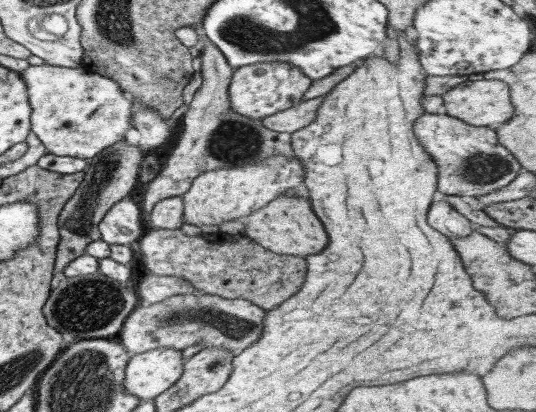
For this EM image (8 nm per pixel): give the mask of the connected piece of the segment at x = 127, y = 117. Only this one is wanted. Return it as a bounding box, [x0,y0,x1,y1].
[20,65,133,161]

